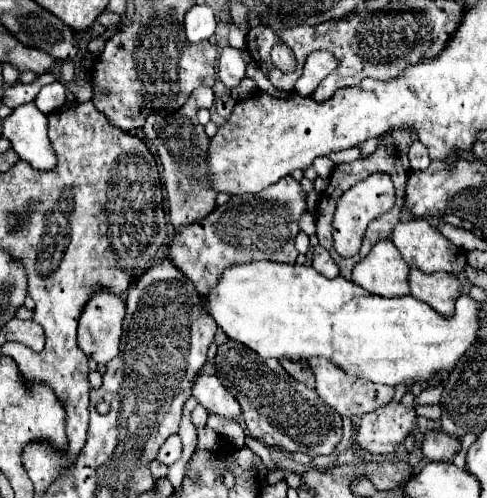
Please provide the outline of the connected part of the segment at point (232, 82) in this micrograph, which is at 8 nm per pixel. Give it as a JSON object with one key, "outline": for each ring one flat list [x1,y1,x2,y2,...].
{"outline":[[224,47,220,51,220,57,218,57,218,75,220,75,220,81,232,89,240,83,240,79,244,77,244,71,246,71,246,63,242,59,242,51,240,49,234,49,234,47]]}

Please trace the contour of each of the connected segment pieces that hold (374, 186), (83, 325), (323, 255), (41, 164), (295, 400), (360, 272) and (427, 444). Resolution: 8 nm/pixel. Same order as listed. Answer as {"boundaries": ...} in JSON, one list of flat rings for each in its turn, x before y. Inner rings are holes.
{"boundaries":[[[374,173,366,177,366,181,358,181,358,185,350,187,337,201,337,206,332,223,333,245,341,257,352,257,358,253,362,245,364,231,370,221,378,215,384,215,394,207,394,185,386,173]],[[98,289,94,297,84,305,78,321,78,345,80,349,92,357,96,363,110,363,120,353,120,337,122,337,122,321,126,315,126,303,120,295,114,295,110,289]],[[316,245,316,247,314,247,312,267,314,267,316,271,320,271,320,273,322,273,324,277,328,277,328,279,338,277,338,265,334,263,334,259,330,257,330,253,328,253,322,245]],[[34,101,12,109,2,125,2,137,12,143,12,149,20,159,40,171,56,165,56,155,48,141,48,119]],[[224,341,214,357,216,375,234,393,250,435,266,445,278,445,290,453,302,451,310,457,330,455,342,439,342,417,318,399,314,389,294,381,278,359,260,359,242,343]],[[390,239,378,241,372,251,352,269,352,281,382,297,408,295,408,271,402,255]],[[428,429,424,433,422,453,428,461,452,461,458,449,460,449,460,441,442,431]]]}

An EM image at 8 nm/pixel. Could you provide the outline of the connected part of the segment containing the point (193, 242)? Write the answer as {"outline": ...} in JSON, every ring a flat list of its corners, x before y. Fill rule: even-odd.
{"outline":[[290,175,282,181,270,185,270,195,260,193,250,197,248,207,220,205,206,219,184,227,170,243,168,257,172,263,194,281,196,291,206,297,210,289,222,277,222,271,230,265,242,265,252,261,278,261,278,263,296,263,298,251,294,249,294,239,300,231,298,221,306,211,304,191],[206,245,206,247,204,247]]}

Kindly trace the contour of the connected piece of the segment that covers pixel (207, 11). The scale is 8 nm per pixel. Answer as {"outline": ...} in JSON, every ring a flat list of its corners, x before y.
{"outline":[[194,5,186,13,184,27,186,27,186,37,190,43,210,39,214,35,214,27,216,27,214,11,208,5]]}

